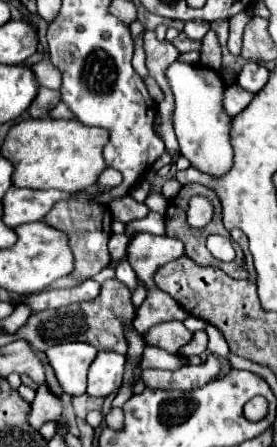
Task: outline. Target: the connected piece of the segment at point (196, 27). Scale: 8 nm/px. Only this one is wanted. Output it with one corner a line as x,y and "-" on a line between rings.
193,19
193,21
187,21
185,23
185,35
189,37
189,39
203,39
205,37
205,33
209,31
209,23
207,21
197,21
197,19

